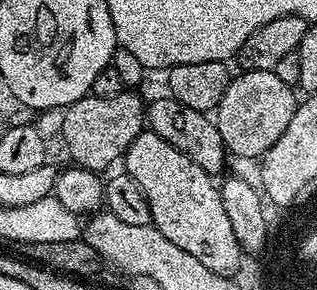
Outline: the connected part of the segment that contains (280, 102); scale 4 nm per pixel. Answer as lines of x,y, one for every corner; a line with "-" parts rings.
239,71
231,79
228,90
224,90
224,98
220,98
213,117
227,153
231,157
243,156
246,160
257,161
272,146
276,146
276,140
284,134
284,130
288,130
288,122
292,122
292,114
300,103
294,92
291,85
276,78
274,71

